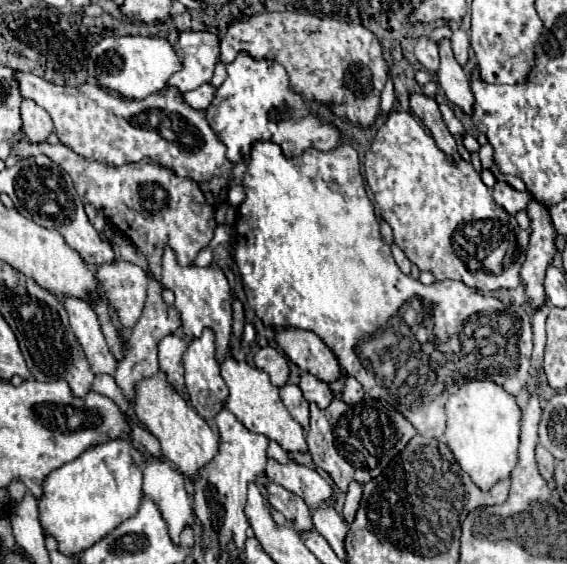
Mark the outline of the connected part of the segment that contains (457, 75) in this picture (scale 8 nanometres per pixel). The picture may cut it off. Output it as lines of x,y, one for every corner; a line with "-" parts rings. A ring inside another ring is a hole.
442,39
438,45
440,45
440,69
438,69
440,87
444,89
448,101
462,107
464,113
470,115
472,113
472,91
470,91
468,77
464,75
462,67
454,59
450,39

